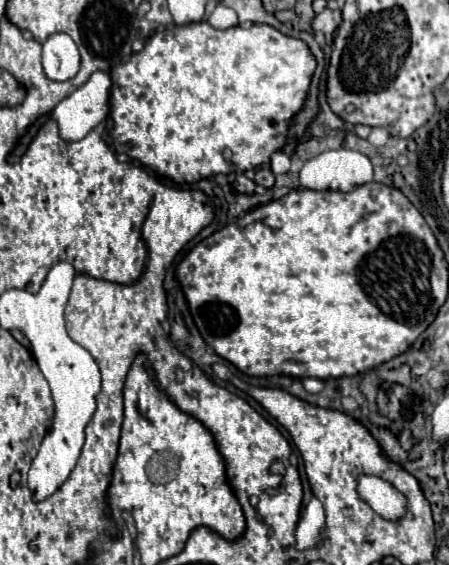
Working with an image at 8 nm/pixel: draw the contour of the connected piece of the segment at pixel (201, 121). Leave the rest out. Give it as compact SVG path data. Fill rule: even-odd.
M196 22L196 24L184 24L184 26L168 26L164 32L154 32L144 48L140 52L134 52L128 62L112 68L112 88L110 88L110 120L112 128L108 130L112 148L116 154L126 154L130 160L140 162L158 178L184 184L184 182L198 182L202 178L210 178L214 174L230 174L230 172L244 172L244 170L254 170L260 164L266 164L270 160L270 154L280 150L286 144L286 134L290 128L290 120L296 112L302 110L308 88L310 88L310 78L312 72L316 70L316 60L310 54L308 46L296 38L280 34L276 28L266 26L266 24L252 24L250 28L242 26L232 26L228 30L216 30L208 22Z

